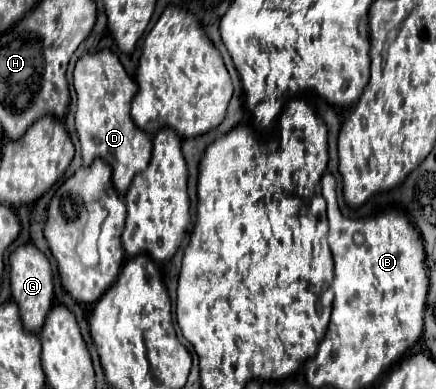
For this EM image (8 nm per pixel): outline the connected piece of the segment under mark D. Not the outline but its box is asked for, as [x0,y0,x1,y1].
[73,49,151,195]

